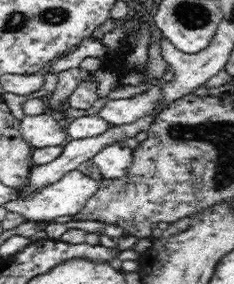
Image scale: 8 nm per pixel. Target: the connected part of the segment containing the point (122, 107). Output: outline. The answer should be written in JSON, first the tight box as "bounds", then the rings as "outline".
{"bounds":[95,86,161,125],"outline":[[[153,86],[147,93],[138,94],[128,99],[107,100],[95,116],[109,125],[123,125],[137,121],[139,117],[151,113],[161,99],[161,88]]]}

